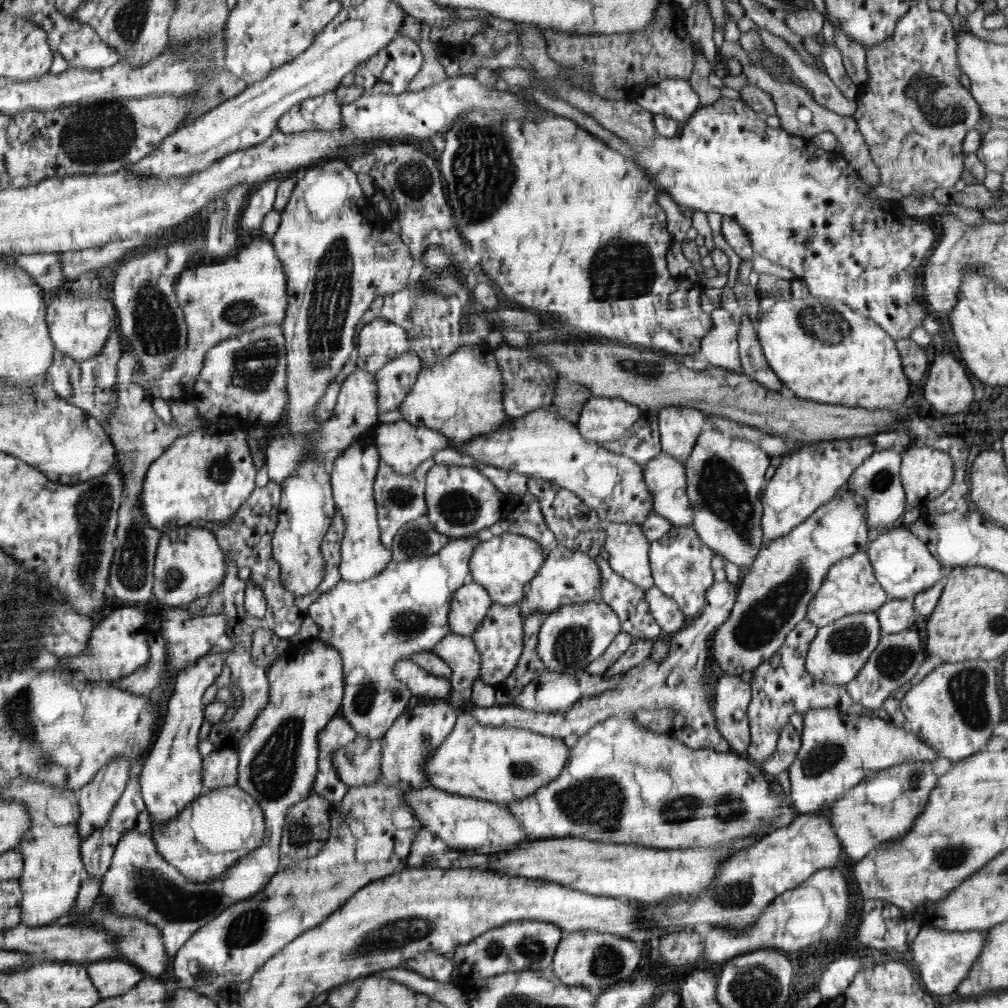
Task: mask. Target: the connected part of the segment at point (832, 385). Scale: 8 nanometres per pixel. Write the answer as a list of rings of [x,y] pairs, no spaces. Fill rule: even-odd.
[[[794,278],[790,281],[790,291],[790,299],[778,300],[771,310],[766,314],[762,313],[756,333],[767,364],[797,398],[850,408],[884,408],[900,404],[908,398],[912,385],[904,374],[900,352],[896,348],[895,340],[877,322],[834,298],[812,296],[802,279]]]

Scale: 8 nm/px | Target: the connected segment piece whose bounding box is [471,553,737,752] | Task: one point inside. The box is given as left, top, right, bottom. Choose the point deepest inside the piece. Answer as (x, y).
(676, 682)

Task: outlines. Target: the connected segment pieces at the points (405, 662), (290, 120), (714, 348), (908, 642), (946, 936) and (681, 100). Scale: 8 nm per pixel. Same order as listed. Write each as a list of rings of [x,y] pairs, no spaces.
[[[402,659],[394,665],[394,676],[406,683],[416,696],[426,696],[434,701],[448,699],[450,679],[434,676],[410,659]]]
[[[330,91],[300,101],[277,121],[284,134],[300,134],[306,130],[342,130],[342,111],[336,93]]]
[[[722,306],[712,311],[713,328],[706,334],[702,356],[711,368],[719,367],[743,375],[738,342],[740,320],[735,316],[737,314],[730,314]]]
[[[913,628],[904,629],[896,634],[888,634],[879,639],[878,646],[870,653],[870,658],[864,667],[845,688],[854,702],[867,709],[876,710],[888,699],[892,691],[900,686],[907,687],[915,681],[918,668],[926,660],[924,653],[922,640]]]
[[[922,926],[911,945],[914,962],[920,970],[922,987],[932,996],[954,994],[960,983],[966,978],[974,961],[986,945],[986,931],[970,930],[968,932],[942,932],[938,928]]]
[[[668,78],[660,81],[657,85],[652,85],[640,92],[640,95],[636,98],[636,102],[654,114],[664,114],[681,124],[687,121],[701,107],[700,97],[692,89],[690,79]]]

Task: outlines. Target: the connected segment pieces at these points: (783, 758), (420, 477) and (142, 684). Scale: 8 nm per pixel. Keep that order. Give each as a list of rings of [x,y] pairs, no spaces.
[[[788,722],[783,726],[780,735],[778,735],[776,750],[772,755],[768,756],[766,761],[762,761],[762,766],[760,767],[768,776],[778,776],[778,774],[782,774],[782,772],[786,772],[790,768],[790,765],[797,757],[800,747],[801,735]]]
[[[428,458],[416,470],[412,470],[408,476],[402,476],[389,463],[381,460],[373,495],[377,502],[377,519],[380,523],[381,540],[388,549],[392,548],[393,538],[402,525],[428,513],[428,500],[425,498],[426,477],[435,464],[433,458]]]
[[[160,634],[148,636],[151,644],[150,661],[140,669],[120,680],[120,690],[126,690],[136,696],[148,695],[158,685],[168,681],[166,670],[166,650]]]

